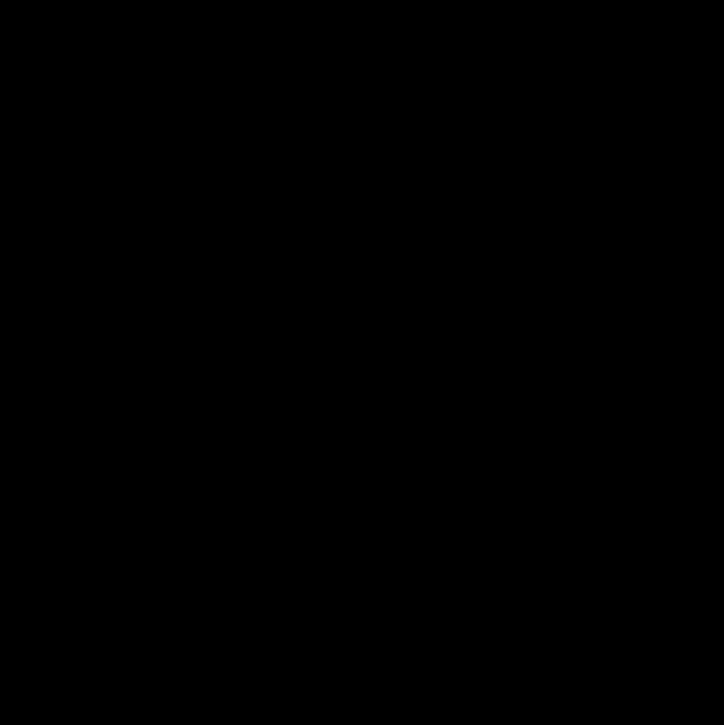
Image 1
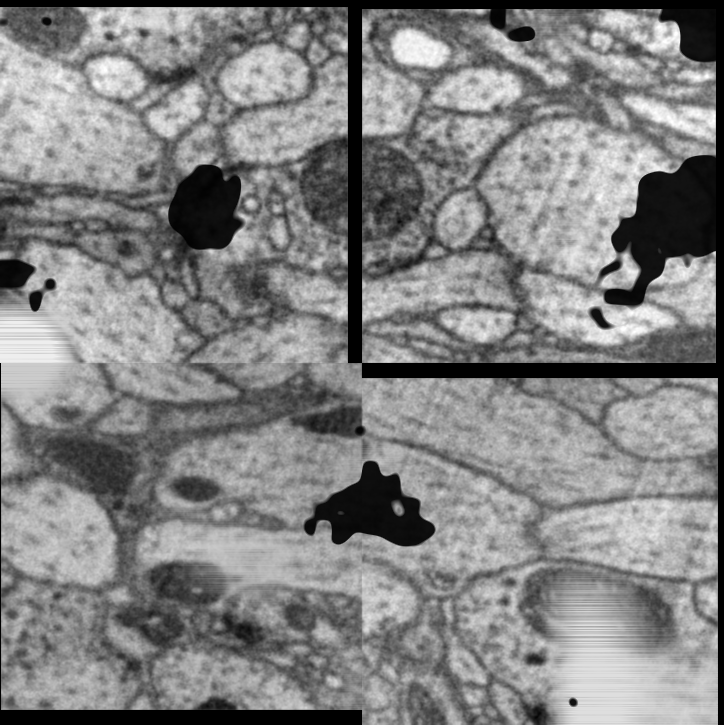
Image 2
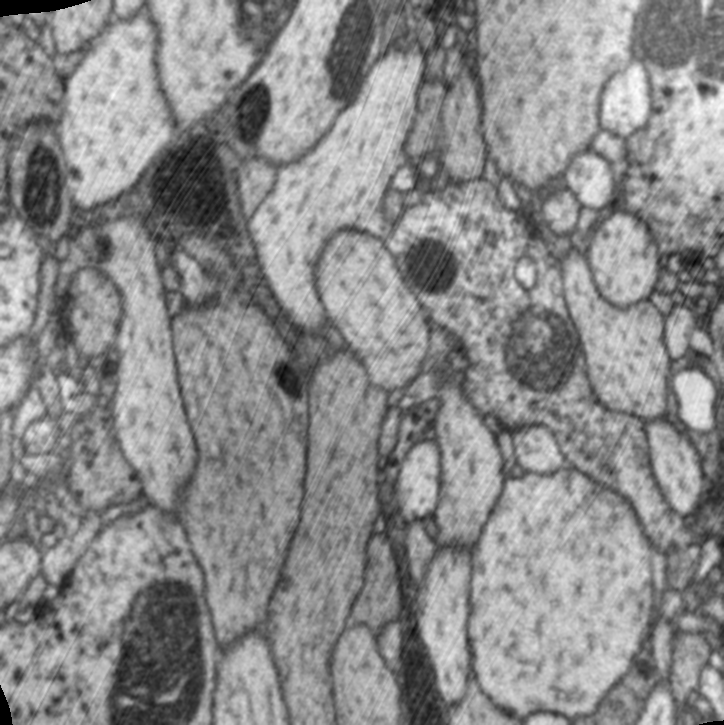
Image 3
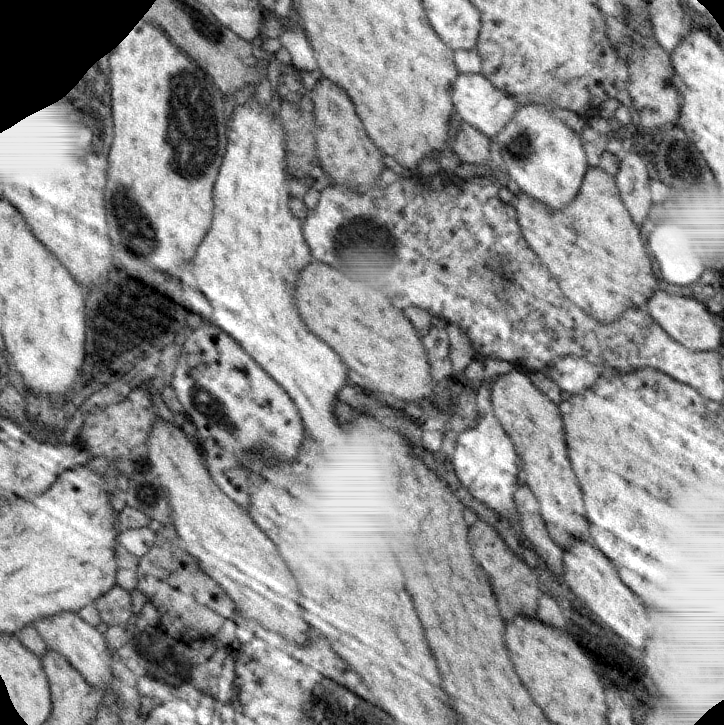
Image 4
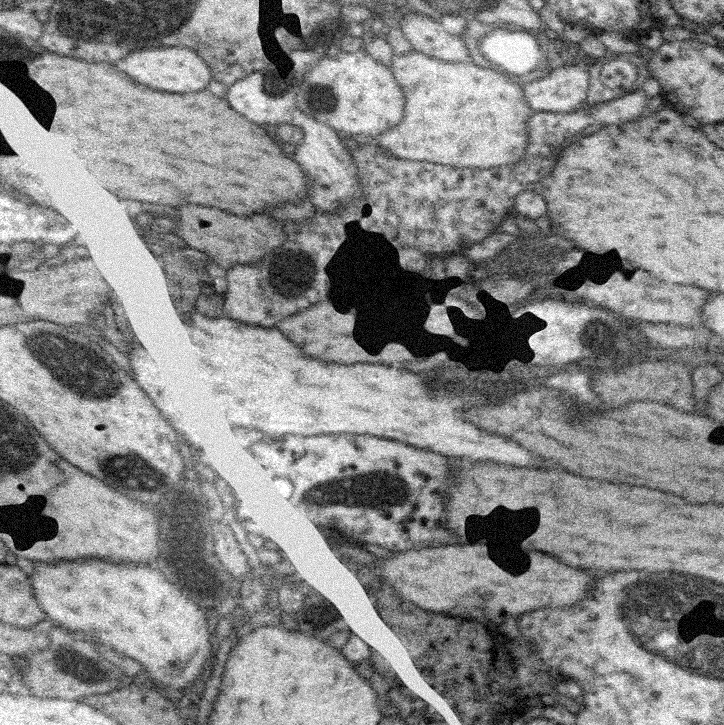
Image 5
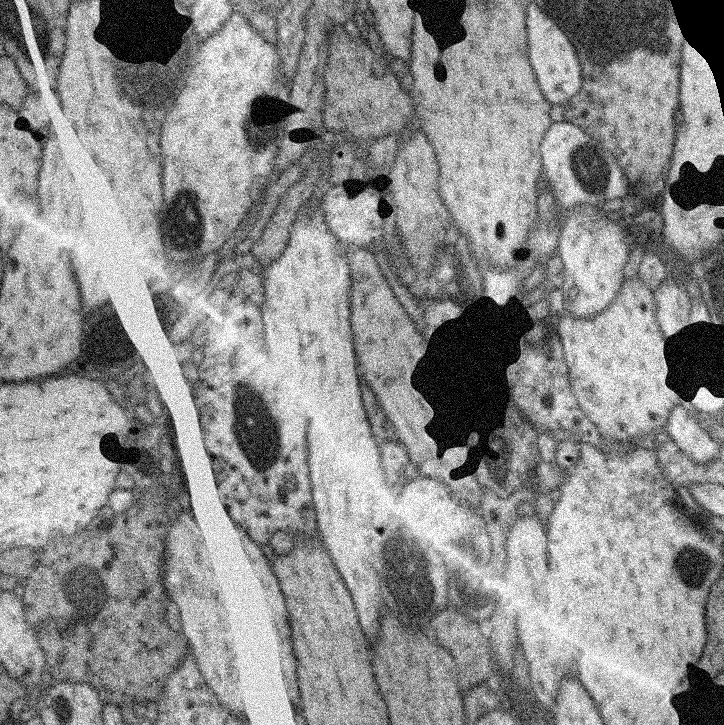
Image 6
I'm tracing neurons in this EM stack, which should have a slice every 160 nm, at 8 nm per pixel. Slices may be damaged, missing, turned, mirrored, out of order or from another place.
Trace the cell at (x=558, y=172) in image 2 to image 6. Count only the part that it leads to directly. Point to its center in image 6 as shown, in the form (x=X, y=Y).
(x=633, y=565)

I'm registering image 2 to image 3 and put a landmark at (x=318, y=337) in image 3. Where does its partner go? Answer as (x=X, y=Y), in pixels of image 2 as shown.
(x=332, y=384)

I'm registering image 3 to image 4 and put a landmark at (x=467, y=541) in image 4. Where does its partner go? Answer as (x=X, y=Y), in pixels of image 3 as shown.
(x=358, y=561)

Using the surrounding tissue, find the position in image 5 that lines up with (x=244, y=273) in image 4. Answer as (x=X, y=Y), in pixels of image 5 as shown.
(x=232, y=386)

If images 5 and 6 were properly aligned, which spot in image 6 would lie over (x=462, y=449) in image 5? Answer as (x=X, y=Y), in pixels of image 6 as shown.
(x=323, y=485)

